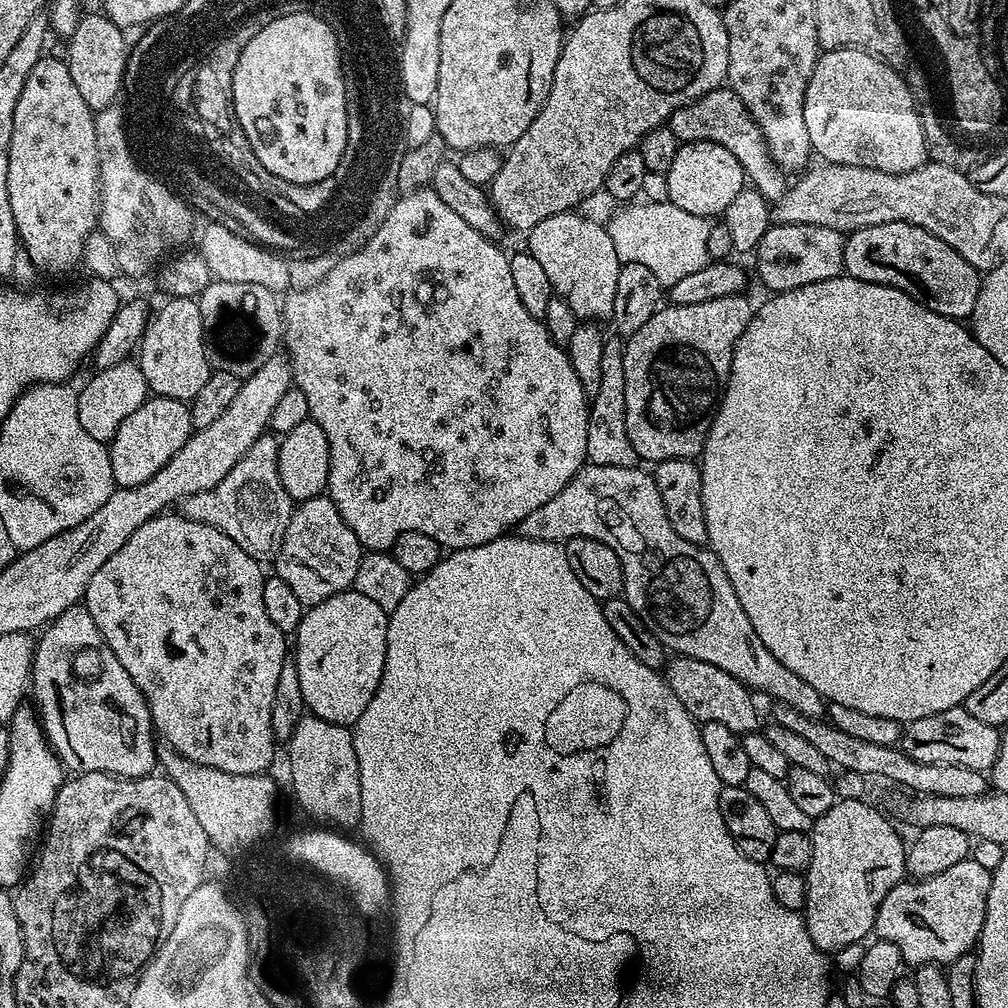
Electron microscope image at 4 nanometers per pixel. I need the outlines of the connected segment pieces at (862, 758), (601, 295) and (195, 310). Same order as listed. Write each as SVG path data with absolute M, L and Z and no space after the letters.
M776 704L774 710L775 723L808 739L832 763L833 769L862 774L869 778L881 776L884 780L893 780L894 783L909 788L912 794L922 796L983 796L989 791L989 777L978 770L970 770L966 766L914 762L914 758L900 751L899 747L874 746L874 742L862 742L859 738L853 738L838 730L838 726L834 726L827 719L803 716L784 704Z
M573 210L542 218L538 226L528 229L526 233L526 251L544 267L553 293L564 300L570 310L574 310L577 321L604 322L614 310L621 263L607 227L578 213Z
M192 298L165 299L164 308L155 309L148 330L138 345L138 363L152 396L191 402L202 390L204 380L214 371L204 354L202 310Z

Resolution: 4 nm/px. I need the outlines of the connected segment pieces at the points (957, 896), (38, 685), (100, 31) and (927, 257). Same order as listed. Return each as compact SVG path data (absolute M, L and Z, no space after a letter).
M971 858L958 862L958 866L950 866L950 870L942 870L942 874L905 878L894 886L894 890L890 890L890 894L886 894L886 898L882 898L874 929L875 935L886 942L894 942L894 946L898 946L898 950L902 952L905 965L953 964L977 947L986 918L986 902L991 881L992 873L986 870L986 866L978 866L978 862Z
M83 603L70 606L70 610L63 612L39 633L36 652L39 656L58 656L52 658L52 662L32 664L30 696L31 699L32 696L36 699L34 707L39 715L40 724L50 746L56 752L56 757L65 769L76 774L105 772L111 776L122 776L125 780L149 775L158 764L158 744L157 741L152 741L154 729L148 703L145 702L138 686L134 686L134 678L126 674L122 662L114 658L114 650L106 646L106 638L102 638L98 626L94 626L90 610L85 608Z
M84 14L81 15L74 34L67 37L68 56L66 55L66 63L70 70L70 78L74 78L74 86L78 86L86 106L90 106L94 110L113 107L121 95L124 83L124 68L127 66L130 51L130 44L124 41L124 36L126 36L125 29L119 28L107 16L103 14L88 16L88 14Z
M882 222L878 226L866 226L857 232L847 233L844 241L846 258L844 272L858 278L862 282L881 284L908 292L915 300L922 301L927 308L942 314L951 320L967 321L974 310L974 302L978 302L980 293L981 273L958 250L946 246L942 238L914 226L910 222Z

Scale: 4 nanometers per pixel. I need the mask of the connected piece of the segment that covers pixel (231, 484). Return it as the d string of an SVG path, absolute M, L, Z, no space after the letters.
M275 435L260 436L250 450L210 490L202 490L202 494L190 494L178 505L179 515L190 518L194 522L202 522L206 526L214 526L214 530L222 530L226 538L234 538L246 554L261 562L271 561L276 551L282 546L282 538L286 534L286 526L290 526L290 518L294 501L282 486L282 478L278 478L278 450L280 440Z

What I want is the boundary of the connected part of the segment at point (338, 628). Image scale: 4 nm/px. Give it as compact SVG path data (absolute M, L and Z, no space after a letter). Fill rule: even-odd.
M353 590L334 594L305 611L294 633L294 659L304 706L311 715L345 726L362 718L362 710L370 706L370 698L374 698L382 678L388 617L389 613L377 603Z

